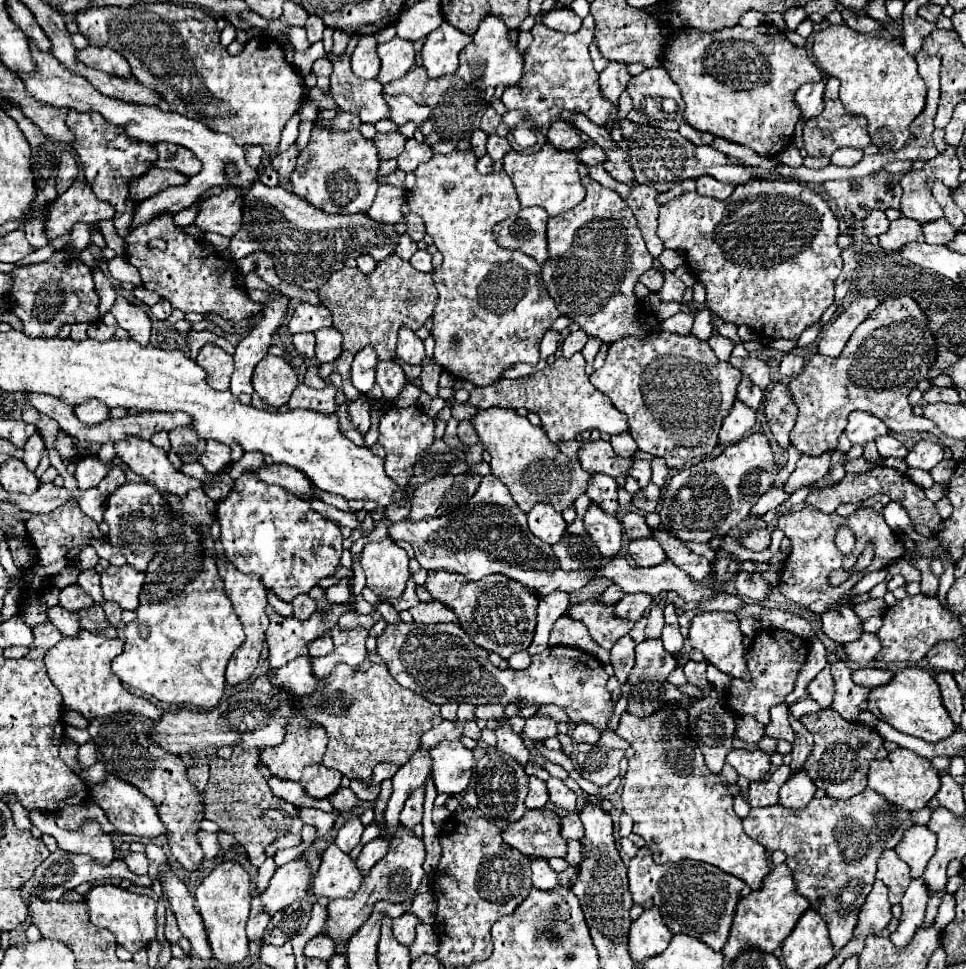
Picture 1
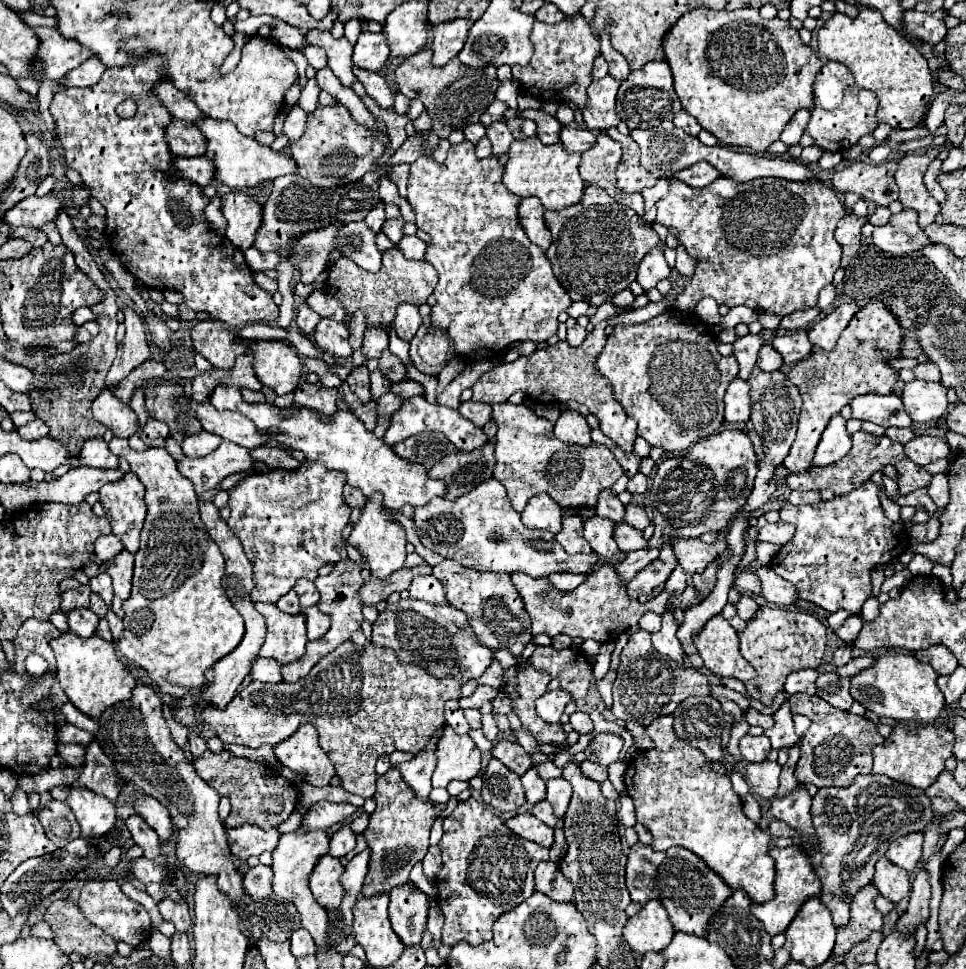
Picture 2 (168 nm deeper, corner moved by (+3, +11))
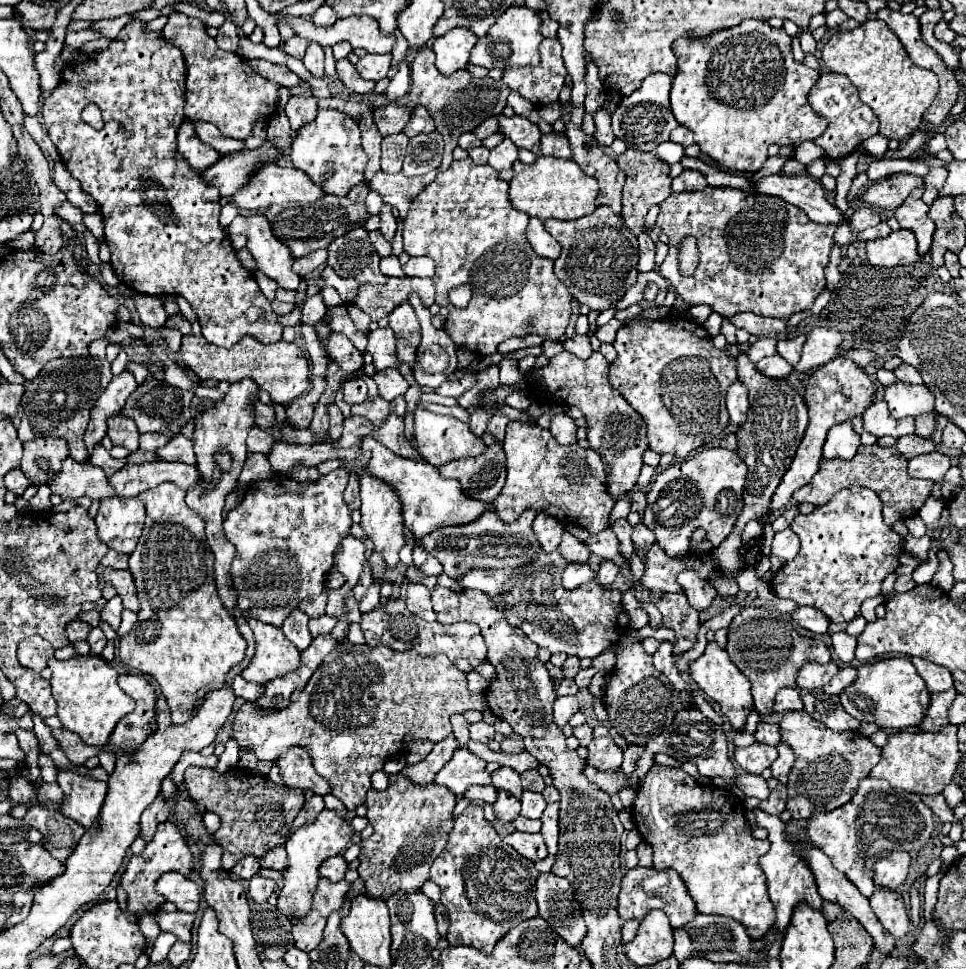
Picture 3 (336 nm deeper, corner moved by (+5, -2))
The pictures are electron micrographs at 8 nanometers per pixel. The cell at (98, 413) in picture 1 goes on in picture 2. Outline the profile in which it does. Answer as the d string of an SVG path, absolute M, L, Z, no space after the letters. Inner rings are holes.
M102 390L100 396L92 404L94 418L102 422L106 428L112 428L112 434L118 438L130 438L138 432L138 418L136 412L120 402L110 390Z

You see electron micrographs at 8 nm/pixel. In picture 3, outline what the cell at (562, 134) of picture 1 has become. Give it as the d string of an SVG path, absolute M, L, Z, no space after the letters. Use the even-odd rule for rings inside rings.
M500 115L500 133L504 133L516 147L530 149L532 153L540 155L540 137L542 131L538 129L536 123L530 123L526 117L514 115L514 117L504 117Z

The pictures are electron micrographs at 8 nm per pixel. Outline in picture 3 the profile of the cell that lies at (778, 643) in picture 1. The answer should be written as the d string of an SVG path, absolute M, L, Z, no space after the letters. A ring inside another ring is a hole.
M744 607L728 629L728 645L726 651L734 665L750 679L754 707L760 715L770 715L774 711L774 697L784 687L796 687L798 671L806 661L828 663L830 651L824 643L802 637L798 629L792 627L788 617L774 609L766 607ZM790 631L790 635L786 635Z

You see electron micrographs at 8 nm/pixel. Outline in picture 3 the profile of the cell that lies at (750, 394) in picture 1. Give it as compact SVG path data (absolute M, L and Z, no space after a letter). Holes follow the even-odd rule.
M762 337L754 345L750 345L750 349L746 351L746 357L752 363L758 363L760 359L764 359L768 355L774 355L774 353L776 353L776 339L774 337Z

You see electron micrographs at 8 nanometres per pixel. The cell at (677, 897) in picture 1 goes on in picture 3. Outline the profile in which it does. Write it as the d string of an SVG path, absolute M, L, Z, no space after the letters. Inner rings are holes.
M634 867L628 869L628 873L622 879L622 889L618 895L618 913L622 919L642 919L650 909L662 909L668 919L672 929L680 929L682 925L690 923L696 915L698 909L694 905L694 899L690 897L686 883L682 881L682 877L678 877L678 873L674 873L674 869L664 869L664 871L656 871L654 867Z

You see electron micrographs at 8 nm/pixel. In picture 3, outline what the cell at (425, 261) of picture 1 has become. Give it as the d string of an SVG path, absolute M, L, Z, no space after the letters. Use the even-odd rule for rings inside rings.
M410 257L402 269L408 277L432 277L434 275L434 261L426 259L426 257Z

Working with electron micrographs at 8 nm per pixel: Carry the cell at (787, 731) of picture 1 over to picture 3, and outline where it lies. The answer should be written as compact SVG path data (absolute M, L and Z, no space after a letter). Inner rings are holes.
M780 741L776 745L780 757L772 763L772 775L780 781L780 783L786 783L788 781L788 773L794 765L794 751L790 751L790 745L786 745L784 741Z

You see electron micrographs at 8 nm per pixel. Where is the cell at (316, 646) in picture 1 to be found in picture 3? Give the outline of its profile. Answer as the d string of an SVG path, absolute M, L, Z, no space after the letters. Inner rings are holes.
M328 615L318 617L318 619L310 619L310 633L312 633L312 637L328 635L328 633L334 629L336 623L338 623L338 621L336 621L334 617L328 617Z

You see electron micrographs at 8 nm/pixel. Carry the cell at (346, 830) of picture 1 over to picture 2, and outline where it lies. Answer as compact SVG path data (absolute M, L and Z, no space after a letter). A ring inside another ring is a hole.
M342 826L342 830L338 830L332 840L330 840L330 854L334 858L342 858L348 852L352 852L356 846L356 836L350 830L350 826Z

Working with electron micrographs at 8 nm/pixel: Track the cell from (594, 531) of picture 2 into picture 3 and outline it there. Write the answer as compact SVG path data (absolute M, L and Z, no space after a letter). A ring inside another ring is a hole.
M610 561L600 563L600 569L598 569L598 583L600 585L608 587L616 579L616 575L618 575L618 567L614 563L610 563Z

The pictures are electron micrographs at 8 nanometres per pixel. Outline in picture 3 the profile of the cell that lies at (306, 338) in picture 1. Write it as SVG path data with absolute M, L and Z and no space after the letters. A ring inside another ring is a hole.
M316 293L316 295L312 295L312 297L306 299L306 303L302 307L302 319L300 319L300 323L314 327L316 323L322 321L324 313L326 313L326 305L322 303L320 293Z

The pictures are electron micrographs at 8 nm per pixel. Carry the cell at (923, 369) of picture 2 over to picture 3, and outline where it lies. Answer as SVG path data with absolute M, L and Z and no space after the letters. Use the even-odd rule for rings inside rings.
M902 365L900 369L896 369L894 371L896 373L896 377L900 379L900 381L904 381L904 383L922 383L922 377L920 377L920 373L912 367L912 365Z

